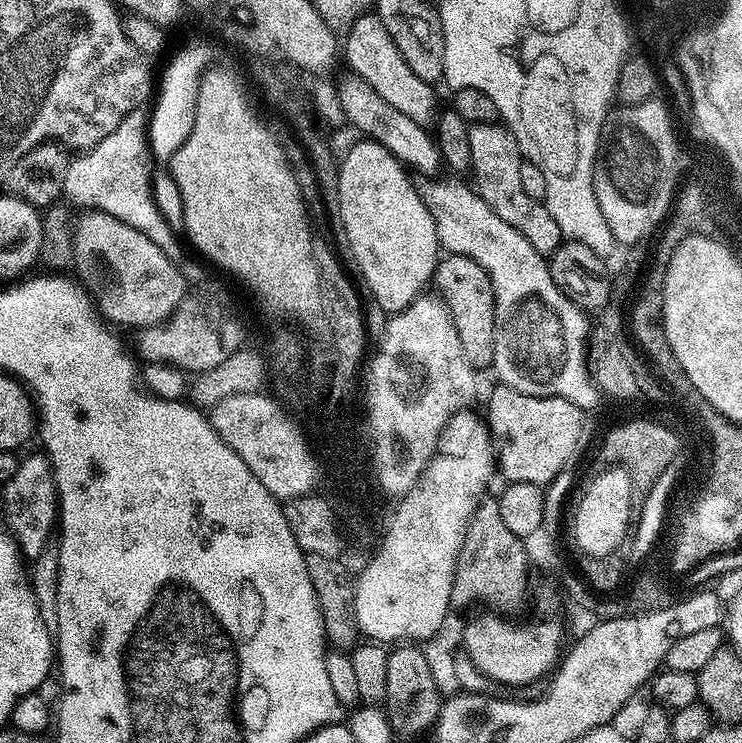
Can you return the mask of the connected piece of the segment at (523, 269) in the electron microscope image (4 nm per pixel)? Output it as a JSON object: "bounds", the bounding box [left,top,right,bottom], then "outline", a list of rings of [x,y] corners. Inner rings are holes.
{"bounds":[419,178,598,410],"outline":[[[424,178],[419,181],[420,196],[424,200],[425,206],[432,211],[434,218],[434,226],[438,230],[438,242],[441,249],[445,253],[453,256],[465,256],[474,262],[478,262],[478,266],[482,266],[482,270],[488,272],[490,282],[494,286],[494,298],[496,299],[496,333],[494,334],[494,358],[492,359],[491,371],[496,372],[496,380],[499,383],[510,386],[514,390],[518,390],[527,396],[557,396],[558,398],[566,398],[566,402],[574,402],[574,406],[578,406],[582,410],[589,410],[596,404],[596,396],[598,397],[598,389],[592,383],[588,376],[585,366],[585,347],[586,341],[590,333],[590,323],[582,309],[577,306],[570,298],[566,298],[566,294],[562,294],[562,290],[558,290],[558,286],[554,282],[554,278],[548,269],[546,257],[538,254],[538,250],[534,250],[534,246],[530,246],[530,242],[526,242],[526,238],[522,238],[522,234],[518,234],[518,230],[514,230],[514,226],[510,226],[506,222],[502,222],[502,218],[498,218],[498,214],[494,214],[494,210],[490,210],[490,206],[486,206],[486,202],[482,202],[482,198],[476,193],[475,187],[464,184],[454,184],[452,181],[440,181],[430,178]]]}

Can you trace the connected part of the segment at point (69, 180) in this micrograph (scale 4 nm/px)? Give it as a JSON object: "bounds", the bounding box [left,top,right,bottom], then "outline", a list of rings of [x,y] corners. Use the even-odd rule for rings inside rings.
{"bounds":[64,107,184,266],"outline":[[[143,107],[130,110],[130,114],[122,118],[114,134],[106,134],[102,142],[81,151],[77,155],[80,157],[77,160],[75,157],[66,170],[64,196],[73,205],[81,204],[84,208],[93,208],[93,213],[121,220],[126,226],[146,234],[146,238],[150,238],[150,242],[154,242],[154,246],[158,246],[158,250],[162,250],[166,258],[180,266],[183,265],[184,248],[176,241],[167,218],[160,213],[160,208],[152,197],[154,161],[152,150],[148,146],[149,123],[149,113]]]}

